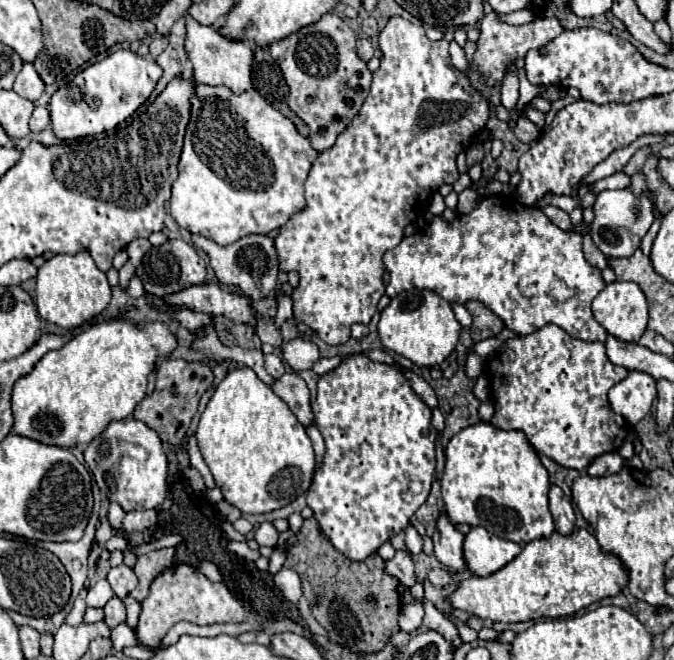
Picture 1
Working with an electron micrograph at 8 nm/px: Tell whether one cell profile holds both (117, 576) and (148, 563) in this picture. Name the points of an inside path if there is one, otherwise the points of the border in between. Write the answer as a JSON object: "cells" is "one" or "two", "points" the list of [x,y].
{"cells":"two","points":[[130,595],[131,592],[138,586],[138,578],[132,568]]}

